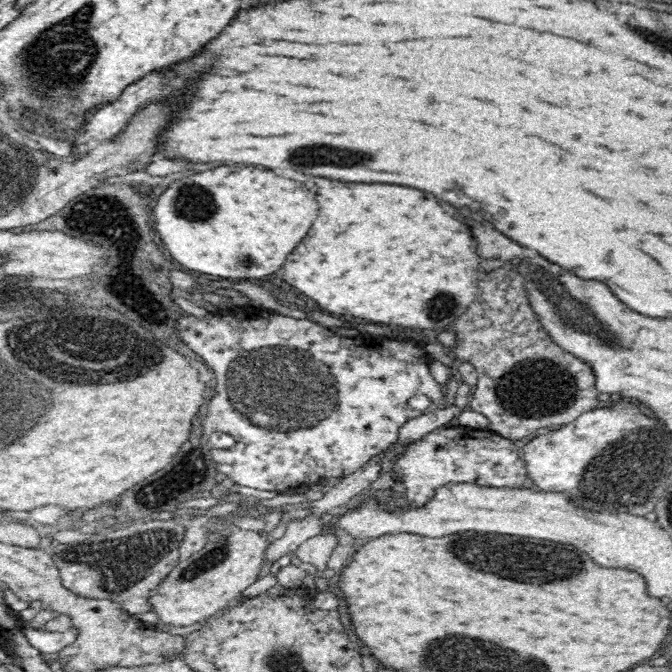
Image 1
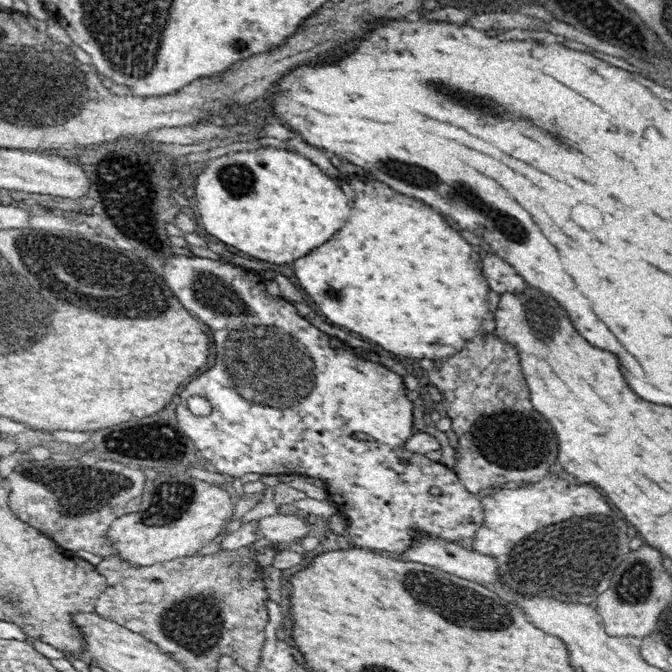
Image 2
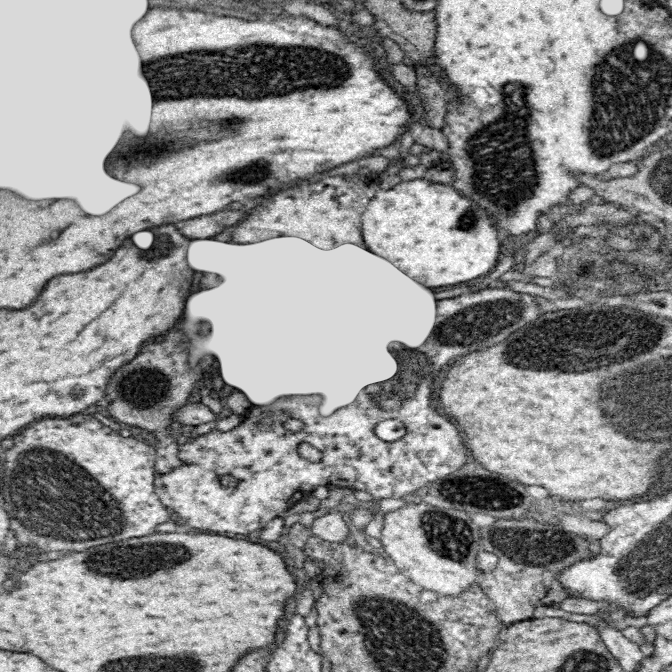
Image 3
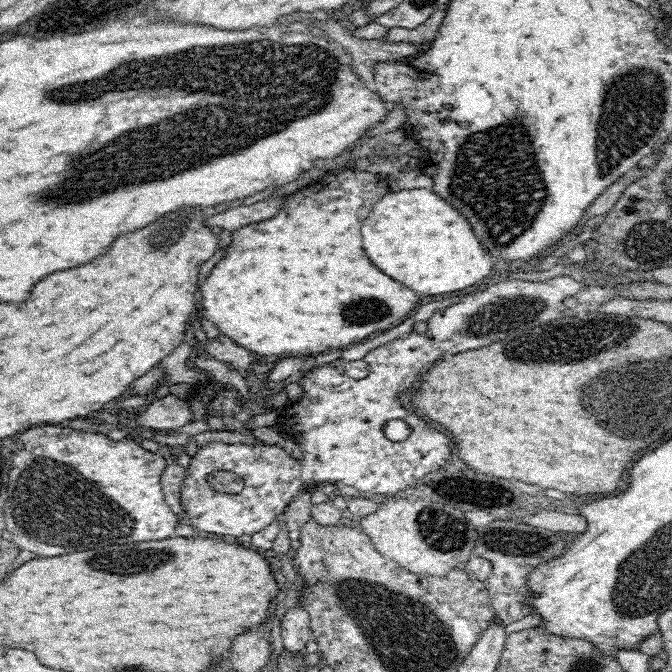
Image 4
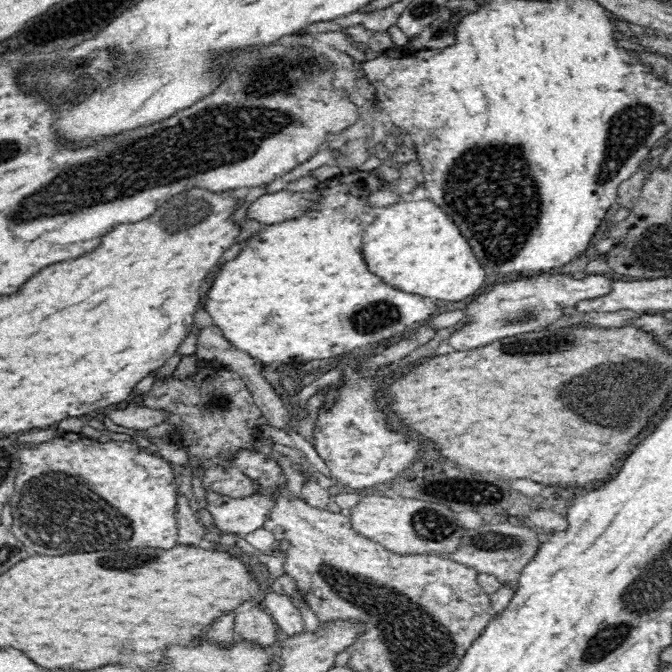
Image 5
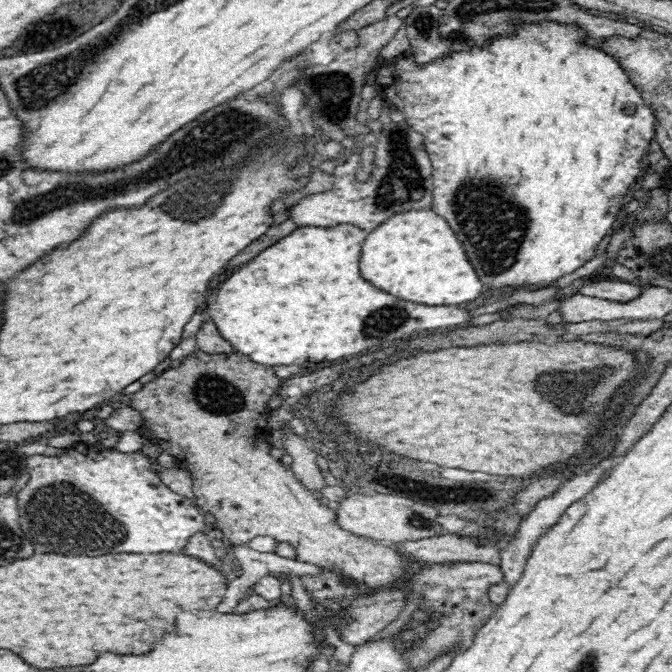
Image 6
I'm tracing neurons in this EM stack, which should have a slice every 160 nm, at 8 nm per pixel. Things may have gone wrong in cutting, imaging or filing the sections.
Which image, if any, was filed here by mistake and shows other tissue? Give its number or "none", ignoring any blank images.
none

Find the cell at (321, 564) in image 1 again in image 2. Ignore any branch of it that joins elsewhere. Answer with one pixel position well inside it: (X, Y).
(281, 528)

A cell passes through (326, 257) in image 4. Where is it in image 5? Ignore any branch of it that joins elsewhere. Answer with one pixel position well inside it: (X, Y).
(300, 292)

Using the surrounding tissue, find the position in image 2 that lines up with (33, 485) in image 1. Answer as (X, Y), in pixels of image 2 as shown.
(4, 398)

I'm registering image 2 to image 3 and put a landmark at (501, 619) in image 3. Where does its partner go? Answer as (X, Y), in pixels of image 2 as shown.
(100, 564)

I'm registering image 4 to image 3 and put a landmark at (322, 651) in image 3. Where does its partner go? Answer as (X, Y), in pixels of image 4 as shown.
(322, 651)

